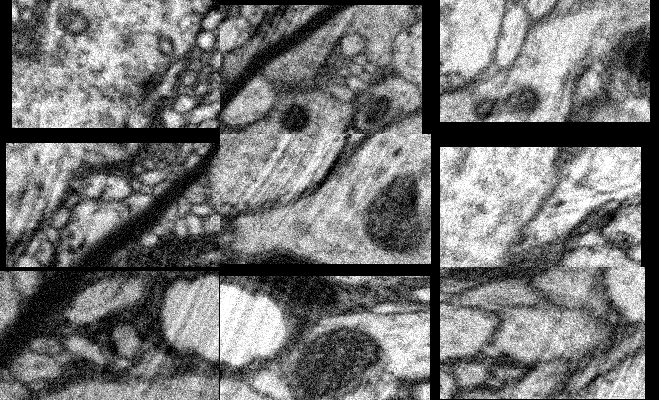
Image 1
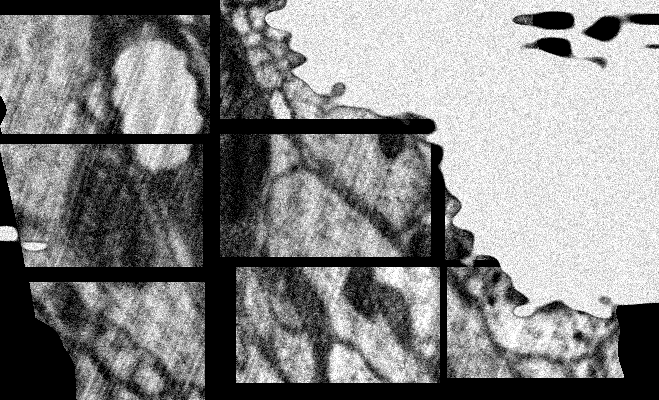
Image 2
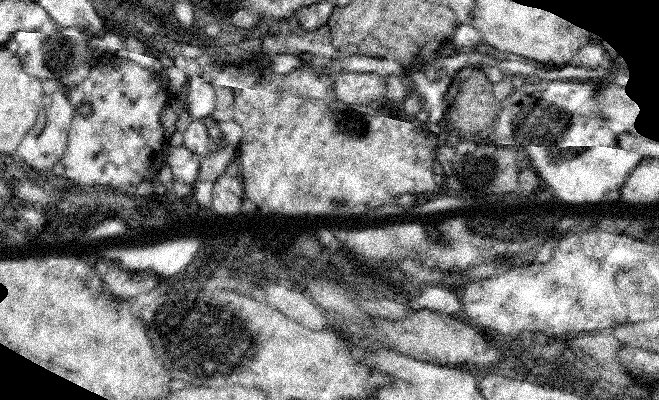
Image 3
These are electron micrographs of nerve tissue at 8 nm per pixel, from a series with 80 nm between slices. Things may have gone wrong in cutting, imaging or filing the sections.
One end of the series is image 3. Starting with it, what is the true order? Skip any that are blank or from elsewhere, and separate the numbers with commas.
3, 2, 1

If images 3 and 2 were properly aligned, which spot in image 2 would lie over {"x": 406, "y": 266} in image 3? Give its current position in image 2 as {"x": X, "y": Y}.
{"x": 323, "y": 281}

